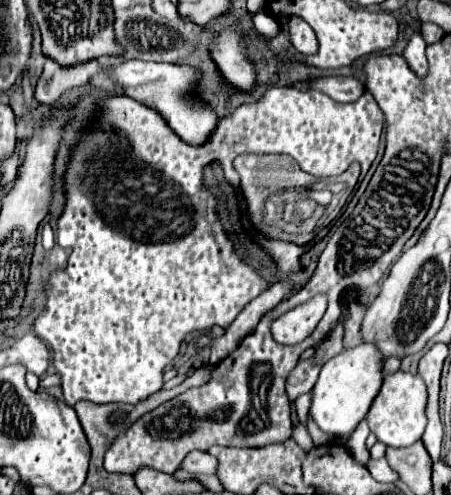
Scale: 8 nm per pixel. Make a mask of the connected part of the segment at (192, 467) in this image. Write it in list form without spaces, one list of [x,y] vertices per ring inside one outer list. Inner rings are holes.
[[[192,451],[186,455],[178,469],[192,475],[216,475],[216,457],[208,455],[206,451]]]

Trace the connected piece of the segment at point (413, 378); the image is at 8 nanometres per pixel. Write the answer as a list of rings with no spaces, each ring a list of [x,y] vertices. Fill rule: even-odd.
[[[396,371],[384,377],[380,393],[374,397],[372,407],[366,415],[370,431],[390,447],[408,447],[416,443],[426,429],[426,399],[428,391],[424,387],[424,379],[420,375],[412,375],[408,371]]]

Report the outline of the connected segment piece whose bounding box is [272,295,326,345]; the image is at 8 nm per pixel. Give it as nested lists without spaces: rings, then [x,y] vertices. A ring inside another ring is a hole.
[[[324,295],[314,297],[308,303],[290,309],[288,313],[284,313],[282,317],[278,317],[272,323],[274,339],[284,345],[296,345],[296,343],[304,341],[316,329],[324,311],[326,311]]]

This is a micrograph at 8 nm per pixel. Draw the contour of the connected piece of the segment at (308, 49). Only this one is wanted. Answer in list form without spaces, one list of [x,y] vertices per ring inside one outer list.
[[[288,19],[288,35],[292,45],[304,53],[304,55],[314,55],[318,51],[318,39],[316,33],[304,19]]]

